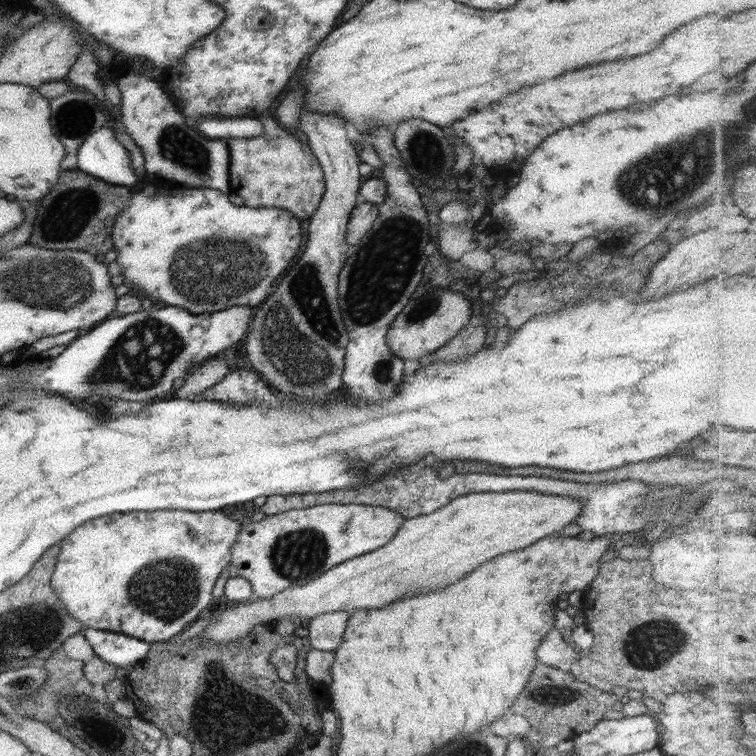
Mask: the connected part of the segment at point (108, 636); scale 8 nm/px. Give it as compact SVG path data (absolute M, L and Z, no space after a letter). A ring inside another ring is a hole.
M84 628L82 633L95 655L117 668L130 667L142 661L151 648L150 643L113 632Z

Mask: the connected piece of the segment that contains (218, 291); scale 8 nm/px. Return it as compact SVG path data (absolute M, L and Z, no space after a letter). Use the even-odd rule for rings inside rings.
M148 184L146 188L136 190L128 200L126 212L122 212L114 222L112 240L114 250L118 252L116 262L120 264L122 276L128 282L138 286L148 298L156 298L166 306L180 306L198 315L226 310L230 306L253 308L266 300L274 290L272 286L276 278L282 276L282 272L290 266L290 262L300 250L301 223L292 212L284 208L234 206L234 203L228 200L227 193L211 188L174 188L172 192L168 190L166 194L162 192L152 198ZM236 244L252 244L252 270L250 270L250 246Z

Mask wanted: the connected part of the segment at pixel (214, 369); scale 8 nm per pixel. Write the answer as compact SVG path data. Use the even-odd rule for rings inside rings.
M212 358L204 364L192 369L190 374L184 378L184 386L178 388L176 396L184 400L196 400L198 394L221 382L230 372L229 365L223 359Z

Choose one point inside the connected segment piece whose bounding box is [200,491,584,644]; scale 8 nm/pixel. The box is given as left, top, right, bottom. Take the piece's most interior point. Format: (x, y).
(431, 551)

